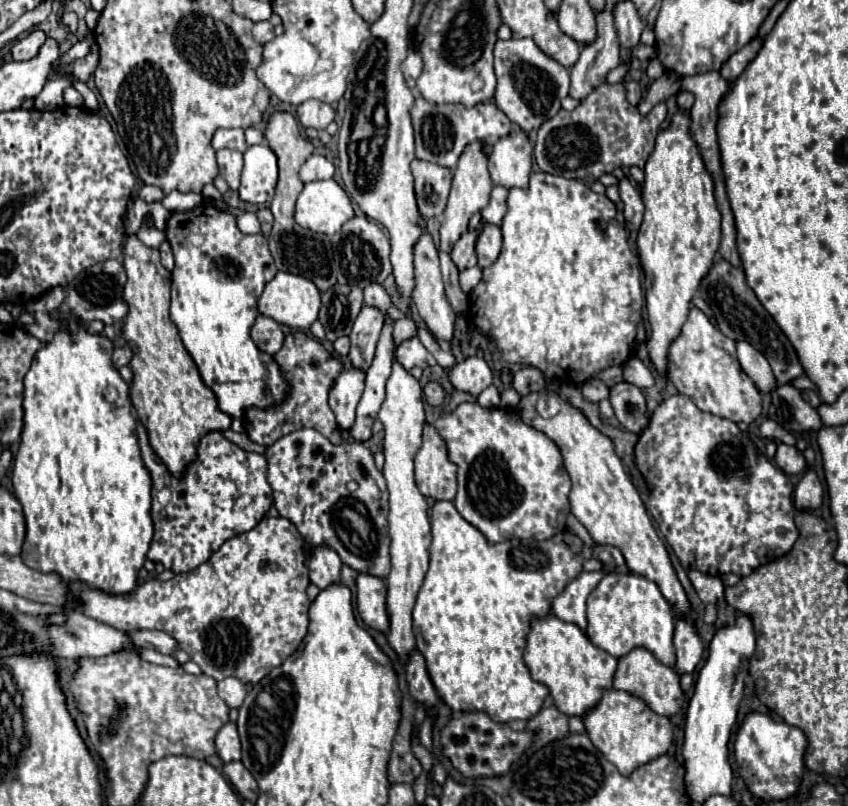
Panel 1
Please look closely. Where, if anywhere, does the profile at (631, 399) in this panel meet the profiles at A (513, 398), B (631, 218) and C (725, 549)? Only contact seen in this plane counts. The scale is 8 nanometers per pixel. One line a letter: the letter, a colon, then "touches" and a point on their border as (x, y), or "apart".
A: apart
B: apart
C: touches (646, 425)

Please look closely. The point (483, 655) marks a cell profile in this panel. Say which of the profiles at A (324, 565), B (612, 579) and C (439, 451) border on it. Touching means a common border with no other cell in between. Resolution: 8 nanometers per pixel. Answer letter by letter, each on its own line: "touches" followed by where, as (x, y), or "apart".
A: apart
B: apart
C: touches (442, 500)

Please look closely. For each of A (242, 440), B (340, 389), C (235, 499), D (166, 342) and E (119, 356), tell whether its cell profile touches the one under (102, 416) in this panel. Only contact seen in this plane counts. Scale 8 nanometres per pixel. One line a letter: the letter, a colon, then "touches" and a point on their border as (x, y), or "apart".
A: apart
B: apart
C: touches (151, 487)
D: touches (131, 402)
E: touches (111, 361)

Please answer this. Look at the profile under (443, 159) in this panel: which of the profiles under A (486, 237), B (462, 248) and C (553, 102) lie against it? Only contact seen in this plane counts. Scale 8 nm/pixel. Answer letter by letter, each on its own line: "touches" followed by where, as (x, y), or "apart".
A: apart
B: apart
C: touches (503, 112)

